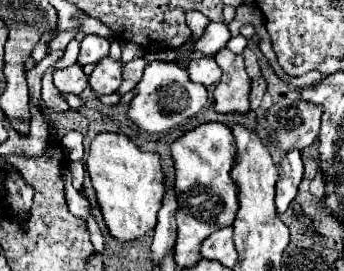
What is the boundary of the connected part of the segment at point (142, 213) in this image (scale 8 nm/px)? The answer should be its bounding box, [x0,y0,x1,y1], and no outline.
[86,134,164,242]

